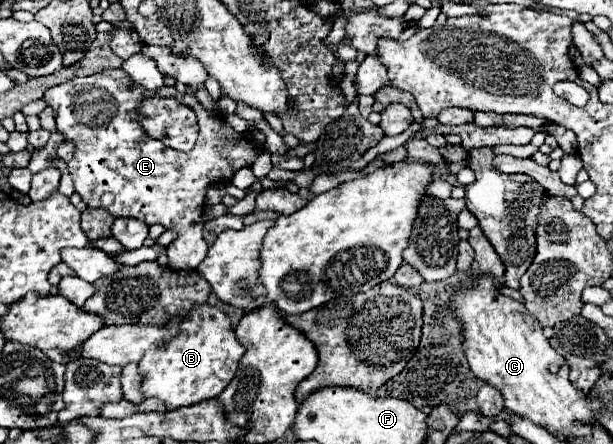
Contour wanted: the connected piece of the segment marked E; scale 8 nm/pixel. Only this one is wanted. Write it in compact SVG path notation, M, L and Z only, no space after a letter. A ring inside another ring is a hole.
M122 68L74 78L46 90L44 94L44 100L56 114L58 132L64 136L64 142L74 142L74 158L68 162L68 172L74 180L76 192L90 208L104 208L114 218L138 218L146 224L162 224L168 230L176 230L178 238L168 246L168 266L174 270L194 270L208 254L208 244L202 238L202 214L208 186L216 182L230 184L240 168L252 166L262 154L262 146L256 146L246 134L238 134L224 118L220 118L220 112L208 112L196 98L194 101L192 99L190 96L180 96L175 87L164 86L156 91L146 90L142 86L134 88L132 78ZM152 96L174 98L185 104L194 102L200 124L200 136L194 150L178 152L168 146L158 146L158 140L152 140L142 132L136 108L144 98Z

